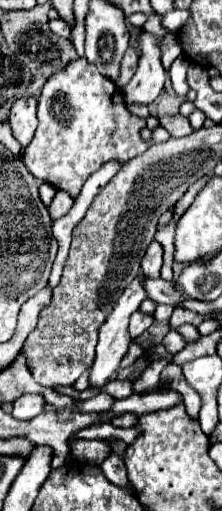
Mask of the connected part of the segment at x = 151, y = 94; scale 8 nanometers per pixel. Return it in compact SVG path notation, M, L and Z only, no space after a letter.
M142 32L138 38L140 48L140 64L134 78L122 88L126 106L150 106L162 91L166 71L160 64L160 48L158 38L154 34Z

